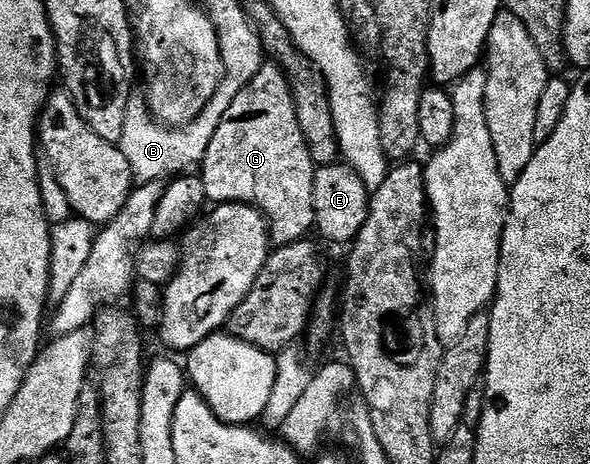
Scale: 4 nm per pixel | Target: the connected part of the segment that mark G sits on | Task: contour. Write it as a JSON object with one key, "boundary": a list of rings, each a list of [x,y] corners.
{"boundary":[[[264,65],[223,117],[199,164],[199,174],[206,200],[214,204],[247,203],[257,208],[269,223],[272,242],[277,247],[286,247],[295,241],[293,218],[297,215],[297,187],[310,186],[314,167],[303,129],[299,129],[289,79],[280,67]]]}

